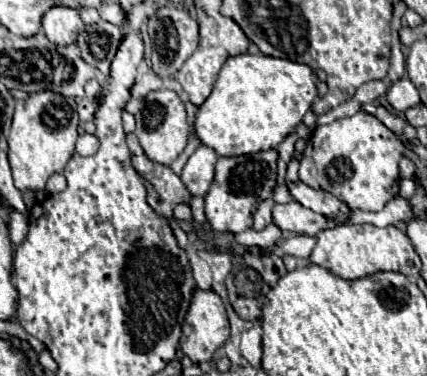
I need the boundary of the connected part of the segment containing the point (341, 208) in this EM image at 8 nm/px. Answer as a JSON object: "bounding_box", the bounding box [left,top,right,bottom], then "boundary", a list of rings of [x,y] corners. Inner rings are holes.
{"bounding_box":[289,183,351,221],"boundary":[[[289,183],[289,191],[303,207],[309,207],[325,217],[335,217],[335,221],[347,221],[351,215],[351,209],[327,191],[315,191],[305,183]]]}

